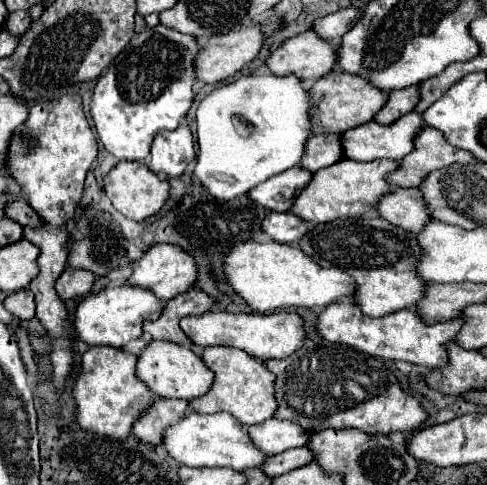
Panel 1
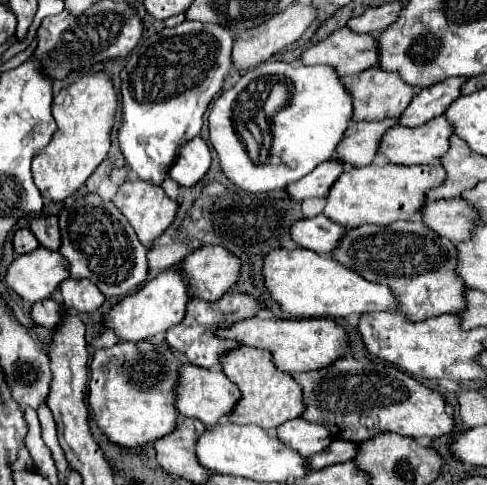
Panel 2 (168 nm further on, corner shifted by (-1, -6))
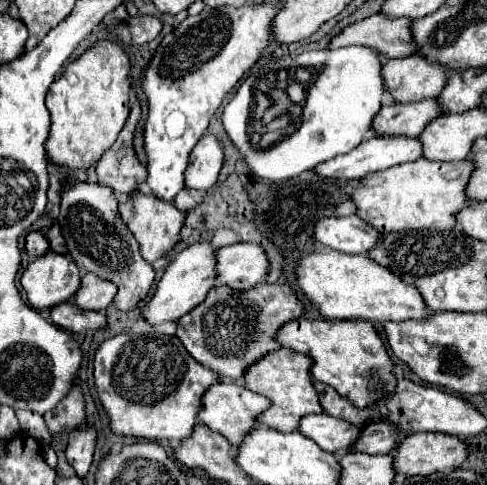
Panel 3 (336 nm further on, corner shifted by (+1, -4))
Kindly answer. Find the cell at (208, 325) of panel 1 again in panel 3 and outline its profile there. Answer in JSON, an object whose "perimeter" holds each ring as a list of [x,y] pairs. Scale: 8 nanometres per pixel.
{"perimeter":[[[298,318],[284,324],[276,340],[286,348],[312,356],[314,358],[312,376],[318,382],[332,386],[336,392],[340,392],[340,396],[346,396],[356,408],[366,408],[368,404],[382,400],[388,390],[396,388],[394,362],[388,356],[382,338],[378,336],[376,328],[370,322]]]}

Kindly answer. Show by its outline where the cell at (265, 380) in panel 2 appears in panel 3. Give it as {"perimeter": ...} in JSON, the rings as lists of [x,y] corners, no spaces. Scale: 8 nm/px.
{"perimeter":[[[280,348],[272,354],[264,356],[252,368],[248,368],[248,372],[244,376],[246,388],[272,400],[272,408],[268,408],[268,412],[264,412],[264,416],[260,416],[260,424],[270,426],[280,432],[294,432],[294,430],[298,430],[302,416],[324,412],[318,402],[316,388],[312,384],[312,372],[310,372],[312,364],[314,362],[310,356],[294,352],[290,348]]]}

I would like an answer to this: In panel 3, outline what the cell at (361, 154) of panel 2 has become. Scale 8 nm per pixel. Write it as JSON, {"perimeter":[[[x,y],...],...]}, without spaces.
{"perimeter":[[[436,98],[384,106],[380,116],[376,116],[374,132],[408,132],[408,136],[418,136],[438,116],[442,116],[442,108]]]}

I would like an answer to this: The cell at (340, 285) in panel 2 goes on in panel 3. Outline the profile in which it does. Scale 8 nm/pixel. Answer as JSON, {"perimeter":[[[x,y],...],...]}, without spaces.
{"perimeter":[[[316,250],[300,260],[296,270],[298,288],[330,320],[370,320],[400,322],[428,320],[430,308],[414,284],[406,284],[388,268],[362,254],[344,254],[336,250]]]}

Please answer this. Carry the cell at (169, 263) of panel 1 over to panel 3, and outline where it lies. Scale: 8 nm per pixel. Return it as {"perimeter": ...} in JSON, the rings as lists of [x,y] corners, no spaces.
{"perimeter":[[[258,244],[224,246],[218,252],[218,284],[236,290],[250,290],[266,280],[270,260]]]}

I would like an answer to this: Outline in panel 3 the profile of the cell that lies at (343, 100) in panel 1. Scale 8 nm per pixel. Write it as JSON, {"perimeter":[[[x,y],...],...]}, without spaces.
{"perimeter":[[[418,52],[406,58],[392,58],[384,64],[384,80],[396,102],[436,98],[452,72],[450,66],[430,62]]]}

